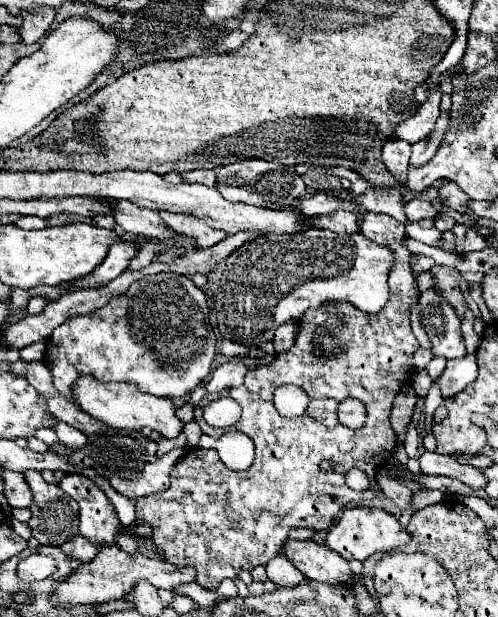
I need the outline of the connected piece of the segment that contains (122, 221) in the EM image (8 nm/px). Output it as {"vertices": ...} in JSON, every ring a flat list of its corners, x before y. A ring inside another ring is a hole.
{"vertices":[[121,201,121,207,115,203,111,205,111,215,115,217,117,225,125,233,135,233,135,235,145,235,153,239,167,239,169,237,169,227,163,223,157,211,151,209,139,209,131,201]]}

